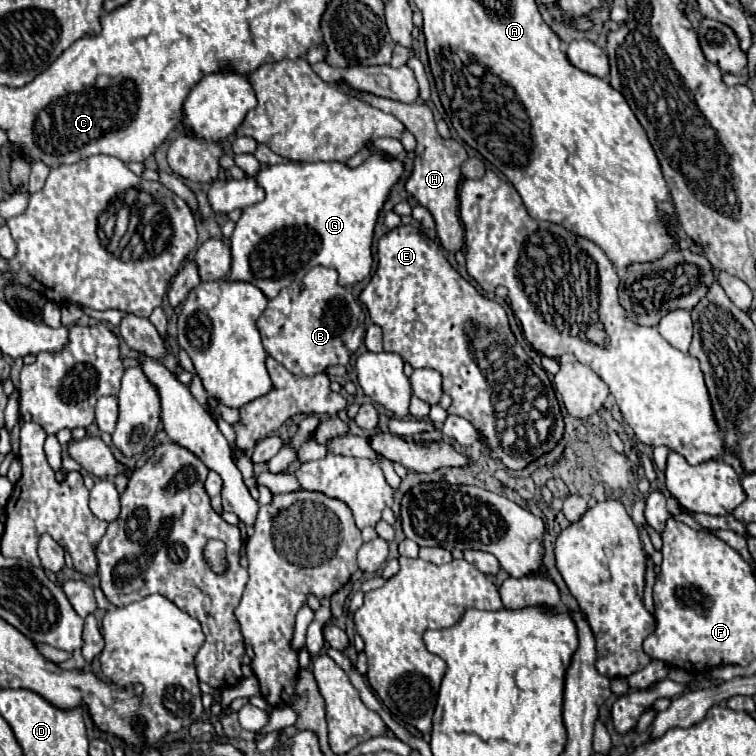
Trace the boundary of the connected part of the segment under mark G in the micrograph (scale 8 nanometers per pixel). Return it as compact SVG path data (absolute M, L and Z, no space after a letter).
M367 142L365 148L371 152L357 168L349 168L345 162L281 162L263 168L257 174L257 180L265 190L265 200L247 206L237 220L237 228L231 236L233 264L229 280L253 282L267 298L275 298L281 288L293 282L293 276L305 276L315 266L335 268L339 272L339 284L343 286L367 278L373 266L371 246L377 218L405 166L401 160L387 158L387 152L373 150L373 142Z

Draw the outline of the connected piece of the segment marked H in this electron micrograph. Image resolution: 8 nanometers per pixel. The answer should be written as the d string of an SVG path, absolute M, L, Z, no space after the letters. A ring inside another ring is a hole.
M357 92L355 96L359 96L361 100L369 102L371 106L383 110L383 112L391 112L393 116L397 116L407 130L411 130L417 138L417 148L415 148L415 166L411 176L407 178L407 192L417 198L417 202L421 206L425 206L435 222L437 222L437 236L441 246L455 254L457 250L463 248L463 226L459 220L459 180L461 180L461 164L467 160L467 152L463 148L463 144L459 144L457 140L445 140L439 136L437 128L435 128L435 118L431 108L425 102L413 102L413 104L405 104L405 102L397 102L397 100L387 100L387 98L379 98L379 96L371 96L371 94L363 94Z

